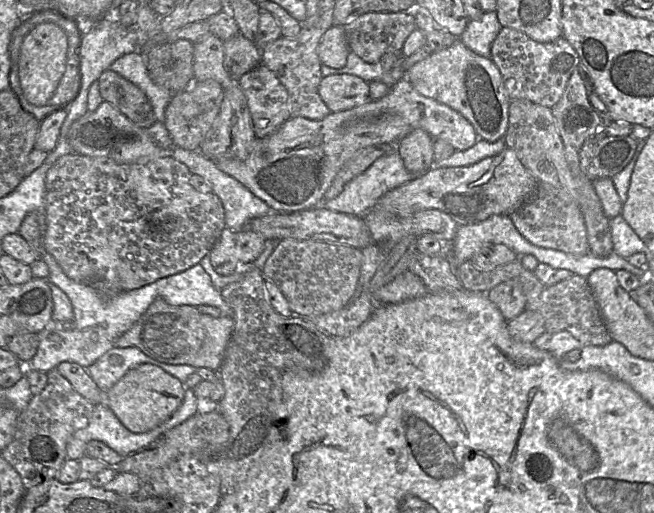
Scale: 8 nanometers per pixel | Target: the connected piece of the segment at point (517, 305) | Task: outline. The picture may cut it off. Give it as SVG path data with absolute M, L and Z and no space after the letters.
M502 282L489 290L486 295L497 306L506 321L525 310L526 297L521 287L514 282Z

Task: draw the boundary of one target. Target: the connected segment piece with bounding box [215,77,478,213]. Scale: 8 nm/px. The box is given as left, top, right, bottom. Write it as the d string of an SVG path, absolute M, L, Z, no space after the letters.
M400 79L389 92L378 100L369 100L363 105L341 112L330 112L322 120L290 117L275 132L264 138L256 138L249 155L243 159L223 158L215 161L225 173L235 178L256 197L277 212L290 213L313 208L324 201L324 194L338 172L360 150L377 144L397 144L401 138L415 129L427 132L433 140L449 143L455 151L464 151L478 140L473 126L449 106L419 94L407 80Z

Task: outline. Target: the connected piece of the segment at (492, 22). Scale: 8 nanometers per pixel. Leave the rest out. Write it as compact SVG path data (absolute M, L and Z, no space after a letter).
M484 12L479 19L468 21L459 39L474 53L490 58L491 45L501 28L496 12Z

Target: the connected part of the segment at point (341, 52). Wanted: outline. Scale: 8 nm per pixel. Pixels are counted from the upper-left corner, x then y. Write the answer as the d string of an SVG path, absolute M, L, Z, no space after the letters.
M332 25L323 34L317 52L321 64L331 68L343 68L350 52L343 26Z

